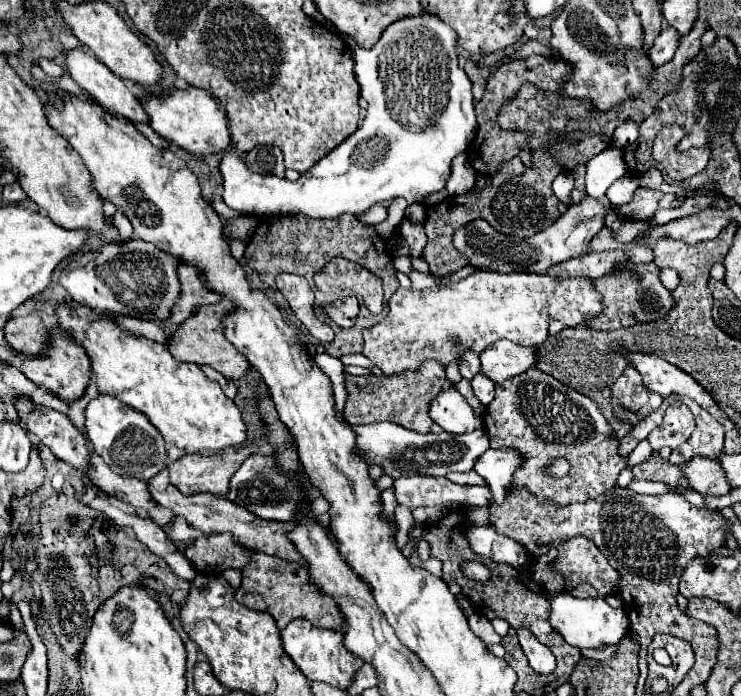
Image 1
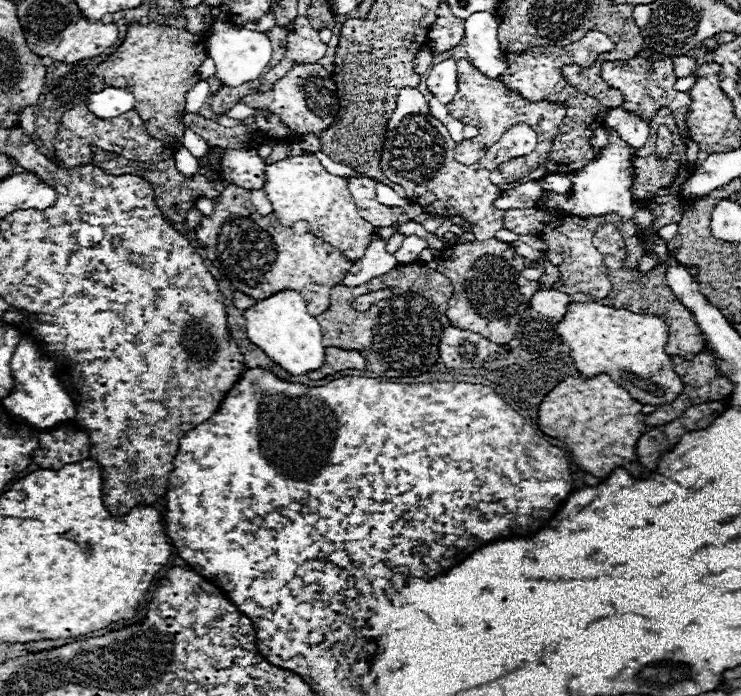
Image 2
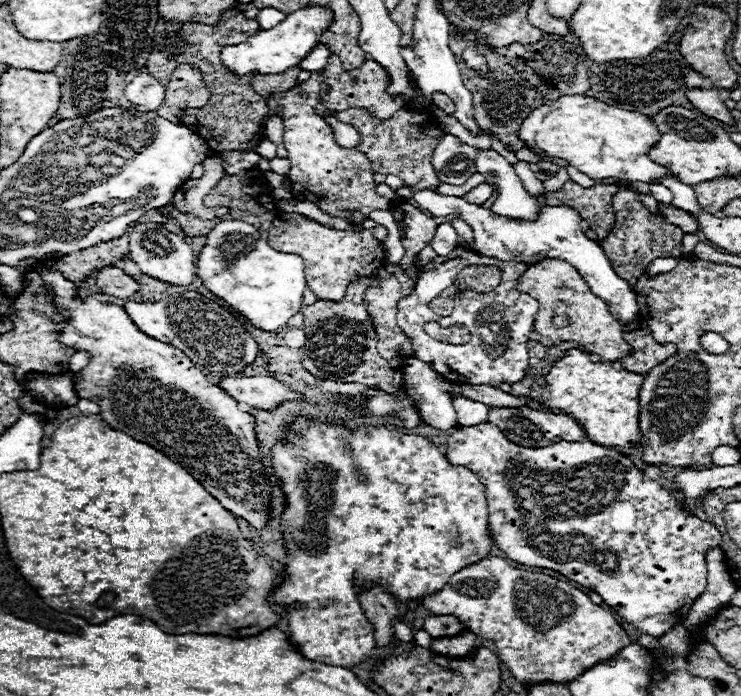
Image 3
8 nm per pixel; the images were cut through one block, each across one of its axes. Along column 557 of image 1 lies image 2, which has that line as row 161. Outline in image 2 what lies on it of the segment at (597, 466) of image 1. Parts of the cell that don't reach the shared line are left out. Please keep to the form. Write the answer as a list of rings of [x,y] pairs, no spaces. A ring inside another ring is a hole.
[[[416,88],[400,90],[396,102],[398,104],[388,120],[386,138],[380,152],[380,168],[384,176],[390,182],[400,184],[406,192],[406,198],[422,206],[424,212],[440,216],[462,216],[470,222],[476,238],[494,238],[494,234],[504,226],[504,210],[494,208],[494,202],[502,196],[502,190],[494,186],[488,176],[498,164],[530,154],[536,148],[538,134],[524,122],[510,126],[500,142],[488,148],[488,154],[480,162],[466,166],[454,160],[454,140],[450,138],[446,126],[430,114],[426,98]]]

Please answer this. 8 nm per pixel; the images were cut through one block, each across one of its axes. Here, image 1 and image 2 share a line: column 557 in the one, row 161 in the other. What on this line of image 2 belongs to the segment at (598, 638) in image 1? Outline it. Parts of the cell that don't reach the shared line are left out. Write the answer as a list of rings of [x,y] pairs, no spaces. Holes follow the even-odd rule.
[[[612,128],[610,136],[608,136],[608,146],[604,148],[602,156],[598,156],[596,160],[592,160],[588,166],[584,166],[582,170],[576,170],[572,174],[568,174],[572,186],[568,194],[554,194],[554,192],[544,192],[538,200],[536,200],[536,208],[538,210],[554,210],[560,212],[564,216],[602,216],[602,214],[618,214],[624,220],[634,218],[636,224],[640,226],[648,226],[652,222],[652,214],[648,212],[648,208],[634,200],[630,194],[630,184],[634,180],[634,172],[632,172],[632,150],[630,146],[620,138],[620,134]]]

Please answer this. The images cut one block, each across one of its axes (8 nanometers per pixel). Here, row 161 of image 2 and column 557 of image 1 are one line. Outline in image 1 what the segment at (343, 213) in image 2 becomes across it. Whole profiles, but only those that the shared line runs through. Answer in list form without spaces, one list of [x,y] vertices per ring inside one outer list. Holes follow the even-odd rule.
[[[476,272],[468,278],[428,290],[398,288],[390,300],[388,316],[364,328],[362,354],[386,376],[416,370],[424,360],[434,358],[444,364],[462,356],[466,348],[482,352],[488,344],[508,338],[520,346],[544,342],[548,318],[562,320],[564,326],[582,326],[584,318],[602,310],[600,294],[592,288],[592,278],[552,278],[548,274],[498,274]]]

